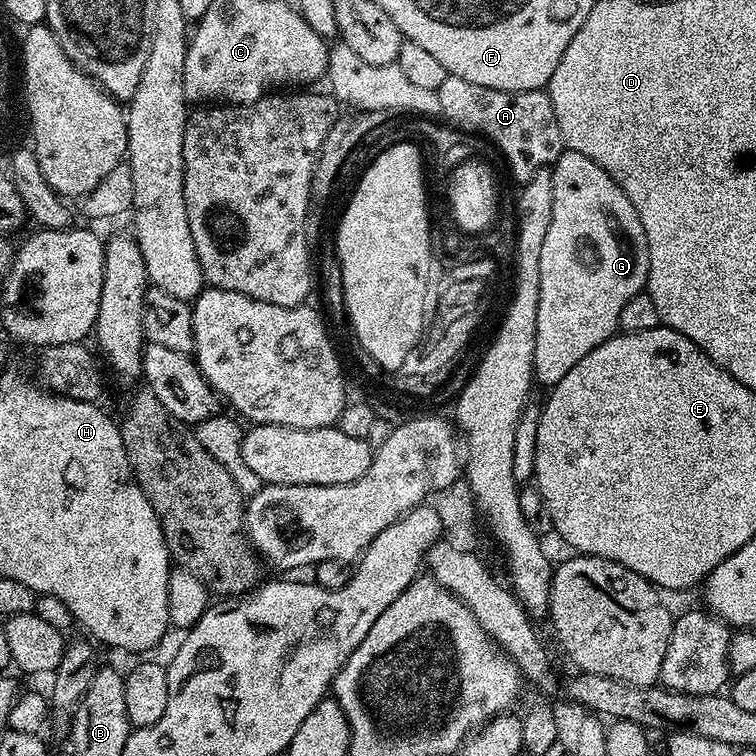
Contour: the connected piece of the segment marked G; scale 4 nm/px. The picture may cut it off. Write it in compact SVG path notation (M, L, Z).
M564 151L550 168L554 198L550 206L550 226L542 238L542 258L538 262L540 297L534 334L532 374L537 385L551 386L562 382L570 369L578 366L594 346L617 335L622 306L640 292L648 282L648 243L646 230L638 222L638 210L630 206L630 198L586 154Z

